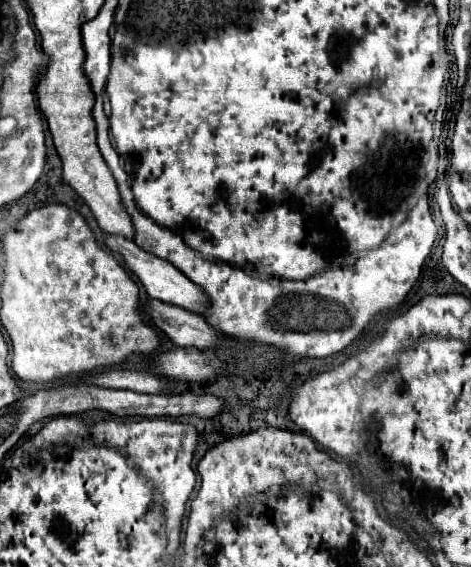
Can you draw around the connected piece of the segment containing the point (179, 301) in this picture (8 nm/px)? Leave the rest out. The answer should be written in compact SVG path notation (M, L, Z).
M103 233L105 235L105 245L111 249L111 251L119 251L125 265L139 277L139 281L143 283L145 291L149 297L153 299L159 299L163 303L171 303L171 305L177 305L177 307L185 307L193 313L203 313L207 309L207 297L205 293L195 285L191 283L179 269L175 269L169 261L165 259L159 259L157 255L151 255L147 251L143 251L141 247L135 245L135 241L127 239L127 237L115 237L115 235L109 235L109 233Z

